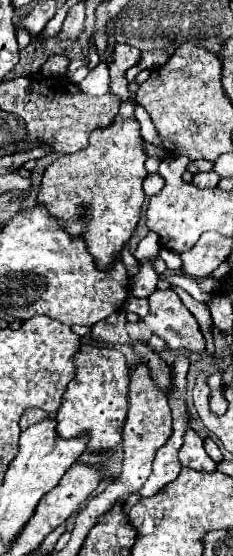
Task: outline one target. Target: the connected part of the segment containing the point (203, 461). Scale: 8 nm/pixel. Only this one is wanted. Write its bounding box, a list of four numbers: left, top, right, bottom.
[180,429,216,473]

